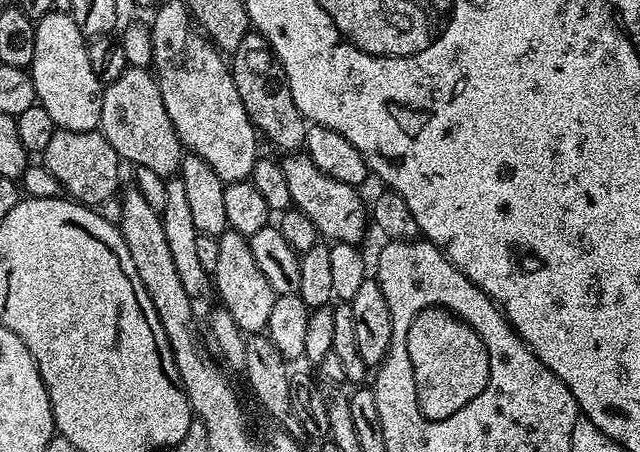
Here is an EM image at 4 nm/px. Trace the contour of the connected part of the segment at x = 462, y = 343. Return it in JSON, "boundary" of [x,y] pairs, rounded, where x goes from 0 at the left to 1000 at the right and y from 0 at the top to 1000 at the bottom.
{"boundary":[[[677,677],[645,701],[636,732],[652,898],[669,931],[691,931],[720,907],[759,861],[766,838],[764,772],[738,717],[709,690]]]}

